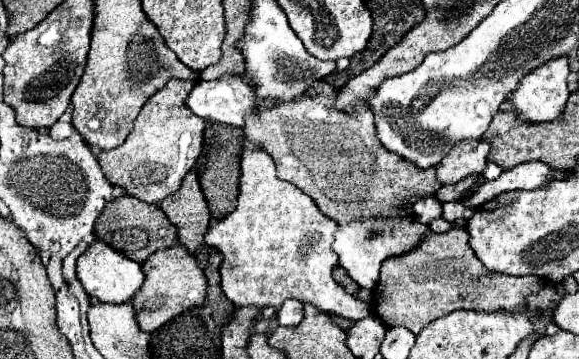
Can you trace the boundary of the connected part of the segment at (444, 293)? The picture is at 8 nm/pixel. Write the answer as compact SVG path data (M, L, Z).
M455 227L447 233L433 233L431 241L425 241L415 253L407 253L407 257L385 261L381 265L381 279L373 287L371 305L385 327L403 325L417 335L433 319L455 309L495 311L499 307L519 307L527 295L539 291L543 285L545 281L535 275L511 277L487 271L469 245L469 233Z

